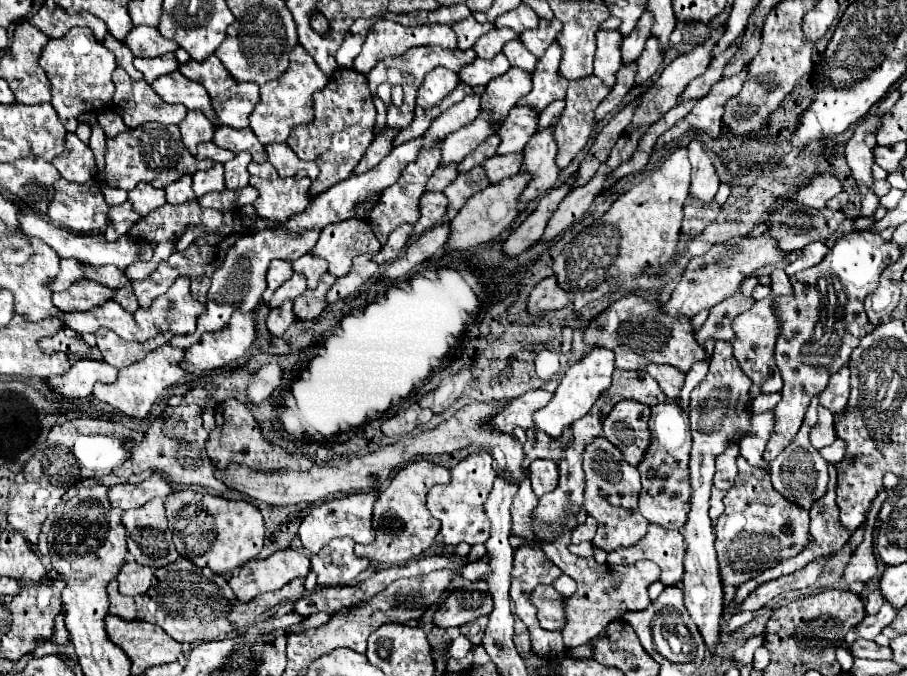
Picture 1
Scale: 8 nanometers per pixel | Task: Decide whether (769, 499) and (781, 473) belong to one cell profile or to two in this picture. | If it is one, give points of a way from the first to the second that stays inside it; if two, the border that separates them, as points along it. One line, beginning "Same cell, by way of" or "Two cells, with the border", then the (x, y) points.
Two cells, with the border (769, 471), (774, 489), (779, 494), (785, 496), (786, 499), (792, 501), (792, 503), (797, 503), (808, 511)

